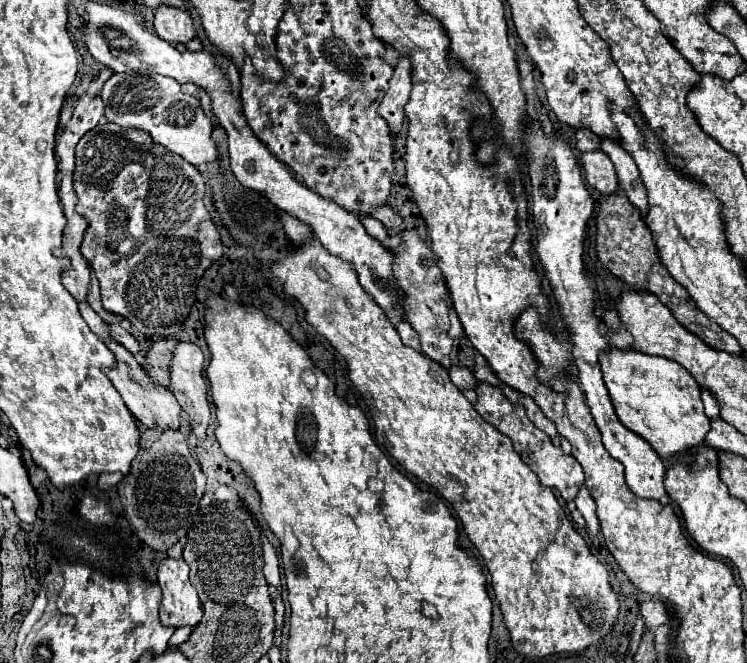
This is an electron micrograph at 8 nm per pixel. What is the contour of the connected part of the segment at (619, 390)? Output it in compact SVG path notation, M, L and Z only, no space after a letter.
M610 347L600 353L600 369L622 425L644 437L660 457L670 459L670 453L682 457L688 449L704 443L710 419L702 409L700 385L682 365L666 357Z

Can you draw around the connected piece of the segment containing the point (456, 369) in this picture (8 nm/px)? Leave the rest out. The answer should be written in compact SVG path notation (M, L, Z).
M452 365L448 367L448 375L450 379L454 381L454 385L458 389L476 389L478 387L478 379L474 377L474 373L466 367L460 367L460 365Z

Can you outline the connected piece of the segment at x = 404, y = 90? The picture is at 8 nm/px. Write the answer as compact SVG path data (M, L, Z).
M402 55L390 79L386 97L382 99L382 105L378 109L378 113L388 121L392 135L396 135L402 129L404 105L408 103L410 91L412 91L412 63L410 55Z

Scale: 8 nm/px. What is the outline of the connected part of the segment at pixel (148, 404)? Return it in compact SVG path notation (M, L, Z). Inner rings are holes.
M112 341L112 343L108 343L108 349L116 355L118 369L106 369L106 375L110 377L110 381L122 395L130 413L138 419L140 429L142 431L146 431L146 429L162 429L162 431L180 429L180 405L178 405L176 397L166 387L154 385L154 381L150 381L150 377L146 377L146 371L140 367L140 363L134 359L134 355L126 347Z

